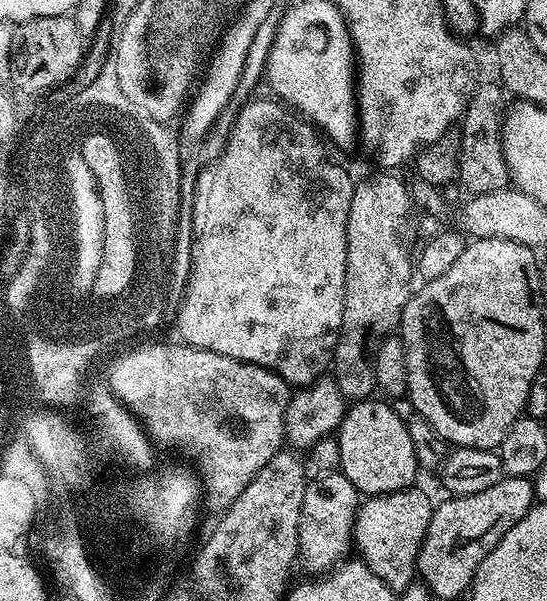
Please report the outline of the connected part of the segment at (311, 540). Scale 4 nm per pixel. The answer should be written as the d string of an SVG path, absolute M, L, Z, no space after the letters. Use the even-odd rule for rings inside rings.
M342 471L325 474L325 478L312 480L302 489L298 559L301 564L303 560L304 566L311 571L311 574L326 574L332 571L337 562L342 561L348 555L347 547L350 549L353 544L355 513L358 512L360 503L361 493L353 486L353 482L349 482L349 478L343 476Z

